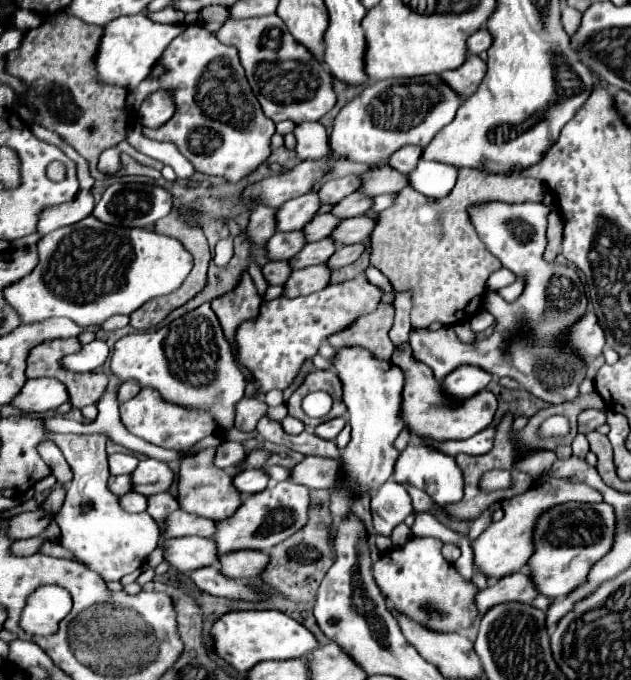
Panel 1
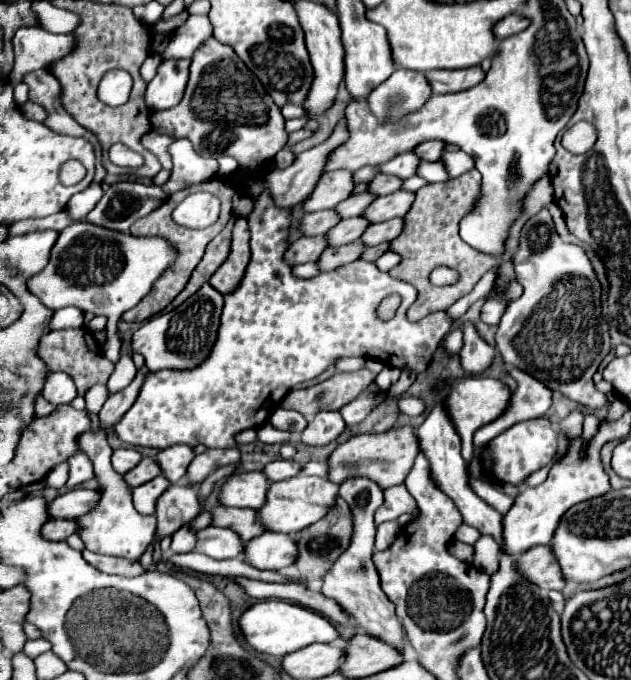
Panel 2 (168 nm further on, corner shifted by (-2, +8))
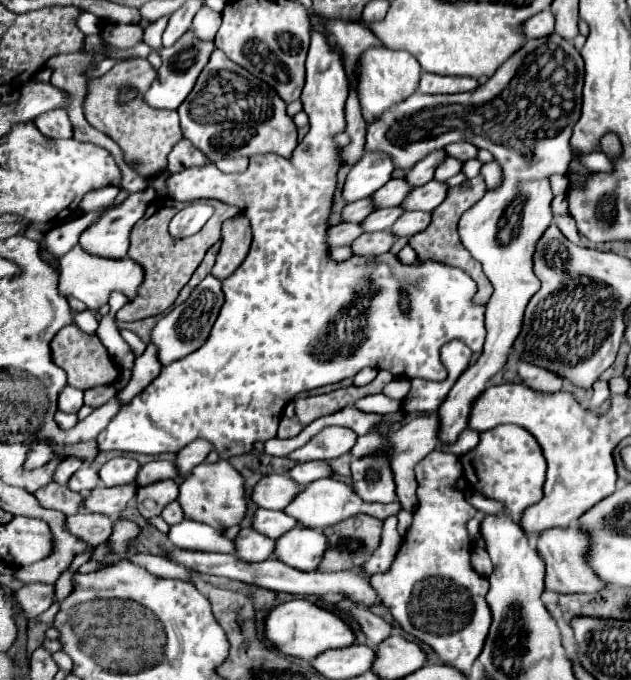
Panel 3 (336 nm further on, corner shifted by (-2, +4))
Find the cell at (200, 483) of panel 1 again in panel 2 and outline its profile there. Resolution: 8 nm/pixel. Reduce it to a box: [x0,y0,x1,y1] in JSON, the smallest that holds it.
[218,471,268,509]

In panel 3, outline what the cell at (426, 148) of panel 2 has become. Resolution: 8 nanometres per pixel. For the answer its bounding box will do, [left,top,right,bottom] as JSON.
[444,141,478,161]

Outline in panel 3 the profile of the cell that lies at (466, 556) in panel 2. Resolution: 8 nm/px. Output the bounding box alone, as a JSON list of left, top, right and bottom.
[472,549,492,575]

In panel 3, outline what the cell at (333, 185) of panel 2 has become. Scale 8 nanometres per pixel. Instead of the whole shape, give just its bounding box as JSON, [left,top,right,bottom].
[344,151,394,203]

